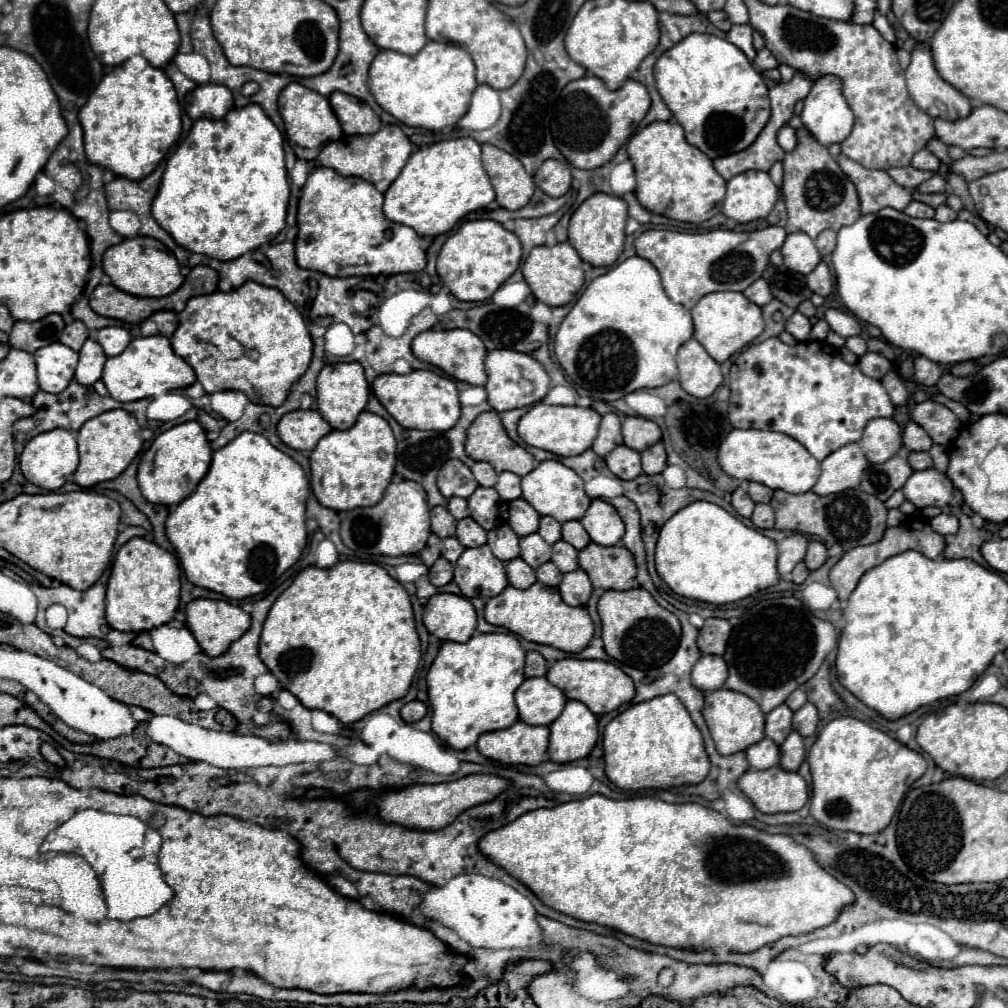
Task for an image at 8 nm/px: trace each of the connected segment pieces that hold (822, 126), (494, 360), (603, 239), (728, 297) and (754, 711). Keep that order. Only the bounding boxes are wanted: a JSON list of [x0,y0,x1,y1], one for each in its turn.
[[800,75,854,145],[484,349,550,413],[568,193,628,267],[692,291,764,363],[704,689,764,755]]

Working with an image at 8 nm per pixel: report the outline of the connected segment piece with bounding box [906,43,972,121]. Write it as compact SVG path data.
M916 43L916 47L912 49L912 61L906 69L906 85L908 85L908 91L914 99L914 103L924 111L928 113L930 117L942 117L942 119L960 119L960 117L966 117L970 111L972 111L972 105L970 105L970 99L964 97L958 89L954 89L948 81L944 81L936 67L934 67L934 61L932 61L932 53L930 53L930 47L926 43Z

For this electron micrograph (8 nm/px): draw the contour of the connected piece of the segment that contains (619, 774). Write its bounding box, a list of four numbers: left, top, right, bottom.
[602,693,710,789]

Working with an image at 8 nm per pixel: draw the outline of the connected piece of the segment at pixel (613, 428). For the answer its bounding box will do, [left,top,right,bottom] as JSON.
[592,413,622,457]

